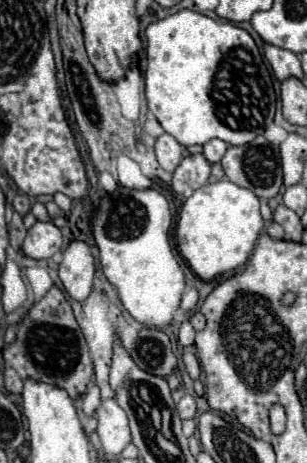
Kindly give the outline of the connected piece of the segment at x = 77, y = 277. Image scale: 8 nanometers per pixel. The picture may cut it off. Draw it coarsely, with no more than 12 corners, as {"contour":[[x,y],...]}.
{"contour":[[72,241],[60,263],[68,295],[84,301],[92,291],[94,257]]}

